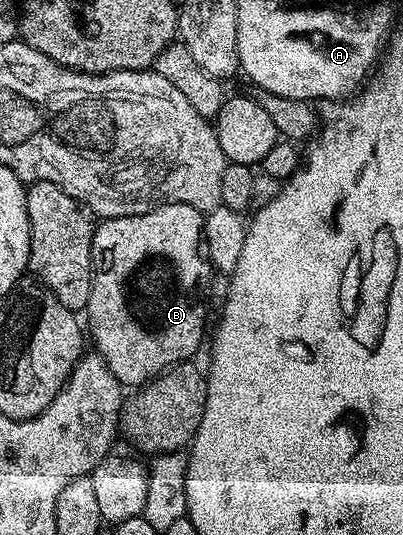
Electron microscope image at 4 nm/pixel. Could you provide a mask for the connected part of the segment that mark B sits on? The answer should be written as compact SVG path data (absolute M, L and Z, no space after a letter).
M160 204L157 208L149 208L144 214L135 216L125 216L124 218L103 219L94 229L92 238L92 266L94 267L94 277L92 282L92 294L90 301L86 303L84 316L90 319L88 324L88 336L94 339L97 355L112 370L112 374L117 378L118 383L123 386L141 386L150 383L156 376L162 375L168 368L173 368L175 364L180 364L191 359L190 356L202 344L202 331L206 328L206 308L202 305L202 280L206 280L212 273L212 265L204 255L204 241L202 238L203 213L198 212L192 206L183 204Z

